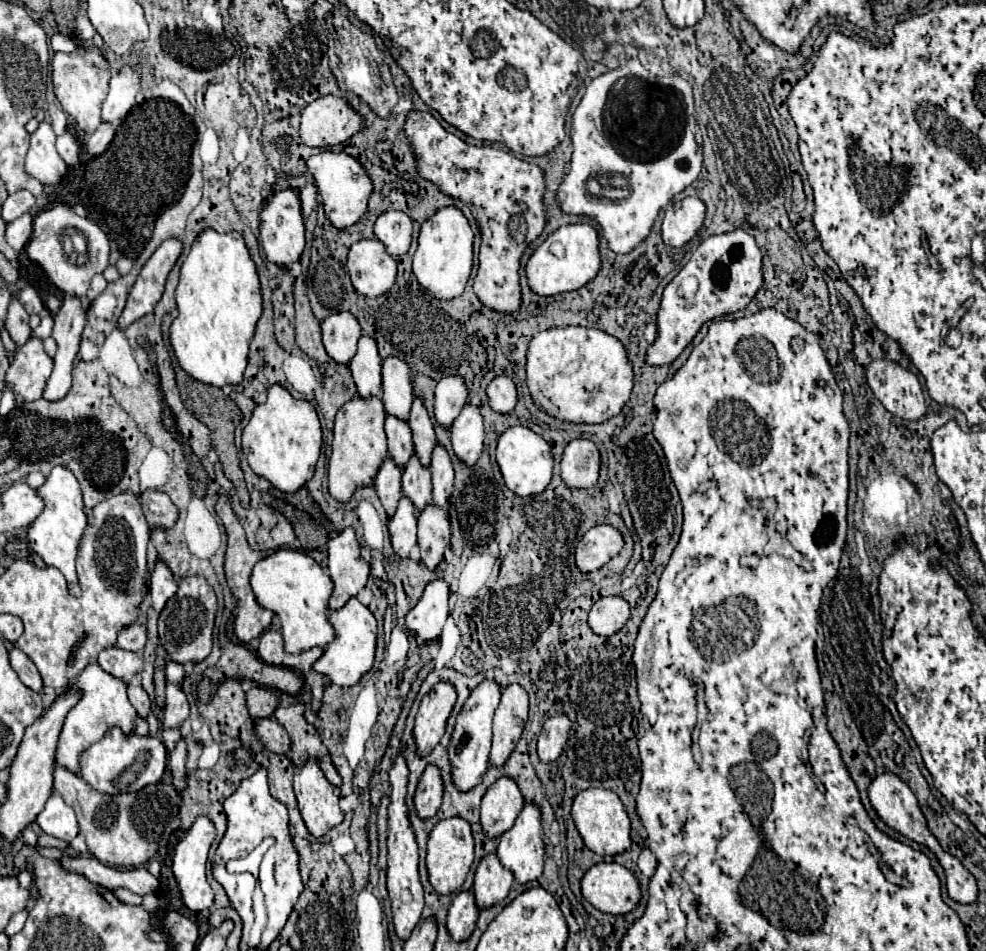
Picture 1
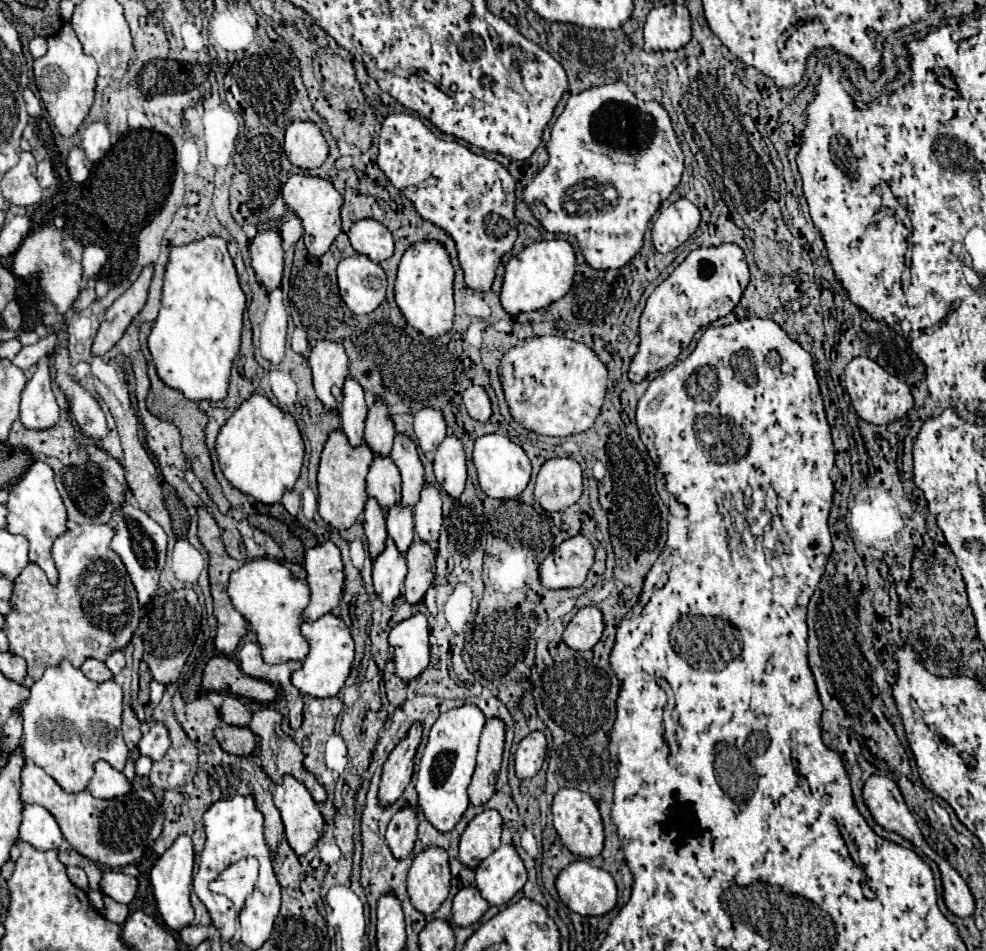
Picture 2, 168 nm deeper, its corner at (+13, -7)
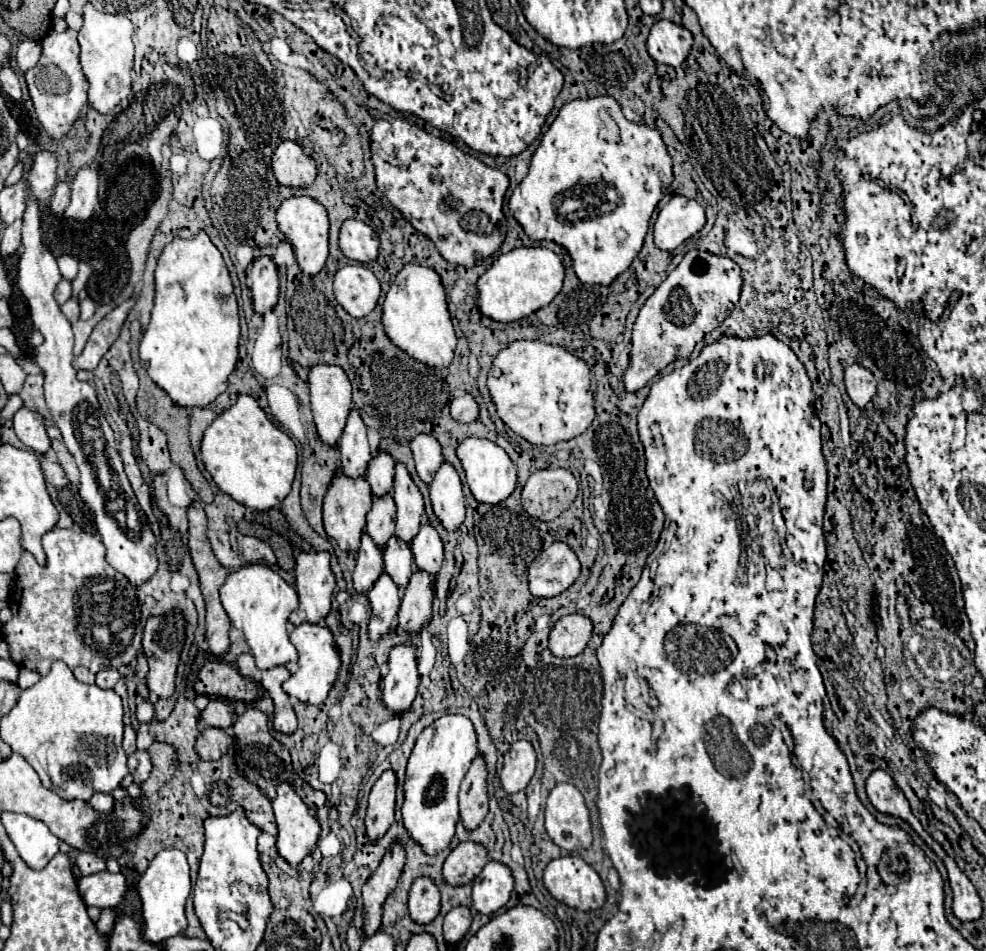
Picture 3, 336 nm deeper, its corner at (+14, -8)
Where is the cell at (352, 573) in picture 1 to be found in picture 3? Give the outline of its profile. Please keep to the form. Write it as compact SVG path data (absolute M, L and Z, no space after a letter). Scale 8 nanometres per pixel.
M300 553L296 557L294 571L300 607L290 615L290 623L320 623L330 613L332 591L336 587L336 579L330 567L330 553Z

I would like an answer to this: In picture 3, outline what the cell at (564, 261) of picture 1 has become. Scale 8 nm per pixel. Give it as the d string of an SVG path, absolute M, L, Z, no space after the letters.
M520 247L500 255L478 279L478 307L494 321L518 321L548 305L562 289L562 259L546 247Z

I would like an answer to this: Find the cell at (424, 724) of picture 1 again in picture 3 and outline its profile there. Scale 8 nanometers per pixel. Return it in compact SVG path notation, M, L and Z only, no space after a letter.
M388 769L380 775L380 779L374 783L370 791L366 811L366 833L372 841L378 841L394 821L396 783L396 773Z

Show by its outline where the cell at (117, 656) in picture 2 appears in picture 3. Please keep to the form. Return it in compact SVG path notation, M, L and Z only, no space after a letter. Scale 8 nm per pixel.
M102 669L100 673L96 673L96 685L104 689L112 689L118 679L120 679L118 669Z

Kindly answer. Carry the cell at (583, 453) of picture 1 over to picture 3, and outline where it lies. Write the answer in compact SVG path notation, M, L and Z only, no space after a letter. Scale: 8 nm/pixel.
M542 469L530 475L522 489L522 505L528 515L552 521L566 511L578 493L578 483L568 469Z

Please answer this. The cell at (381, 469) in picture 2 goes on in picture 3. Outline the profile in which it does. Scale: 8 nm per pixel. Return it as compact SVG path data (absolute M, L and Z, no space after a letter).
M392 493L374 497L366 519L368 519L366 525L368 535L380 549L384 549L388 537L394 533L394 523L396 523L396 503L392 499Z

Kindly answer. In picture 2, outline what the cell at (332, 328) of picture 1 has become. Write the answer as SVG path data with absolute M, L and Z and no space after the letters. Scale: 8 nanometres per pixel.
M321 340L309 356L313 388L327 412L337 412L343 402L343 384L349 376L349 360L341 344Z

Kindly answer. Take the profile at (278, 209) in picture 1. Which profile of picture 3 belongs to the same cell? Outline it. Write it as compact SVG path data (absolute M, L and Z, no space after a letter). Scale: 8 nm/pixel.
M258 257L250 269L252 303L256 313L270 311L278 301L278 269L272 257Z

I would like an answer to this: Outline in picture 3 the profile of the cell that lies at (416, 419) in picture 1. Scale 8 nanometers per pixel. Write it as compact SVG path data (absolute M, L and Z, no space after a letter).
M396 463L394 475L394 501L398 507L396 519L396 537L410 543L420 529L424 515L424 499L416 483L412 481L408 467L404 463Z

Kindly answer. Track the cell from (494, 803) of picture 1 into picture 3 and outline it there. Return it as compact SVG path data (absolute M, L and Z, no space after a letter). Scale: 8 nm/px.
M474 841L460 843L444 861L444 879L450 885L468 885L488 863L488 849Z

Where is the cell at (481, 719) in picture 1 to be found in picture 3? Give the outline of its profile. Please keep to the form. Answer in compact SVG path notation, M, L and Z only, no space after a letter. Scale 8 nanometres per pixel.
M442 715L428 725L408 759L404 783L402 819L408 833L422 845L428 855L436 855L450 845L454 837L458 813L458 789L472 759L478 753L478 739L472 721L466 715Z

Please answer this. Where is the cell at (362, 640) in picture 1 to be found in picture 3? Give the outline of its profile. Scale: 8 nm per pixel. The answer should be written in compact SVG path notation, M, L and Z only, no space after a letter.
M302 623L302 625L298 625L290 631L290 641L298 649L300 659L298 659L298 671L294 675L290 675L288 681L284 681L282 689L288 695L292 695L292 697L296 697L304 703L312 703L312 705L324 703L330 689L332 689L332 685L338 679L338 671L340 671L340 665L342 665L332 631L326 625Z

